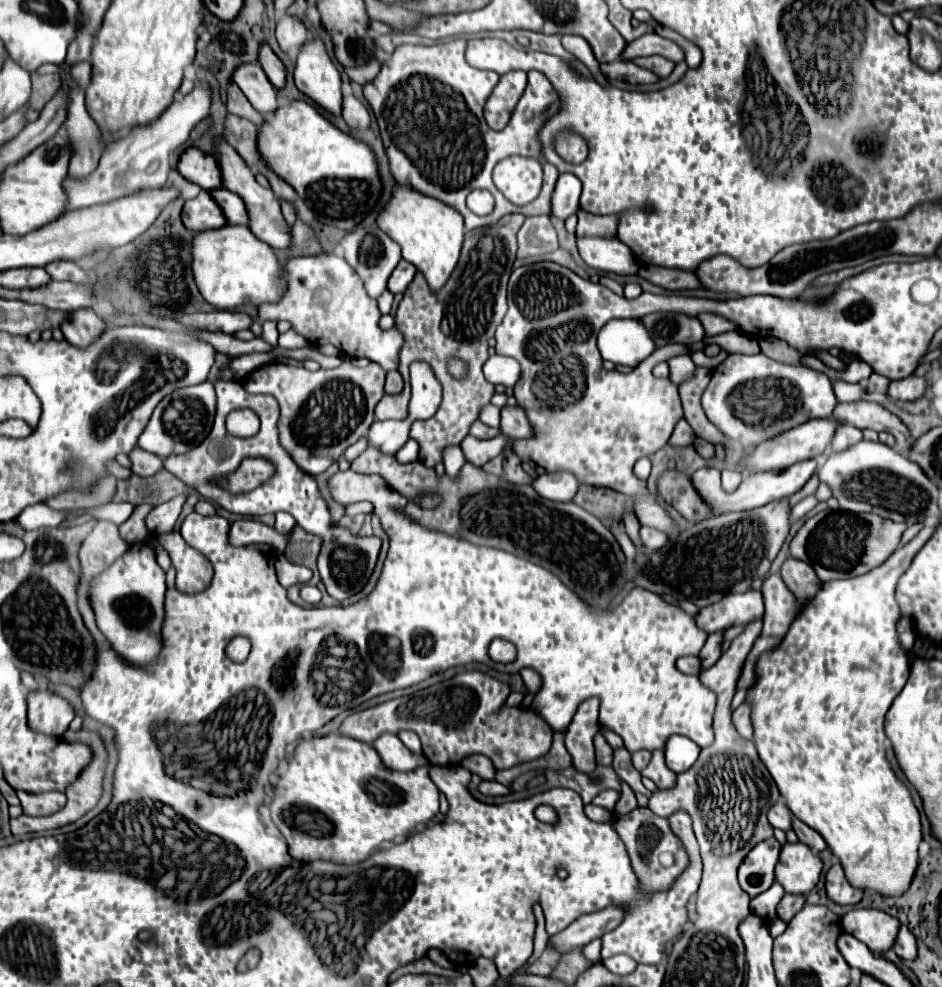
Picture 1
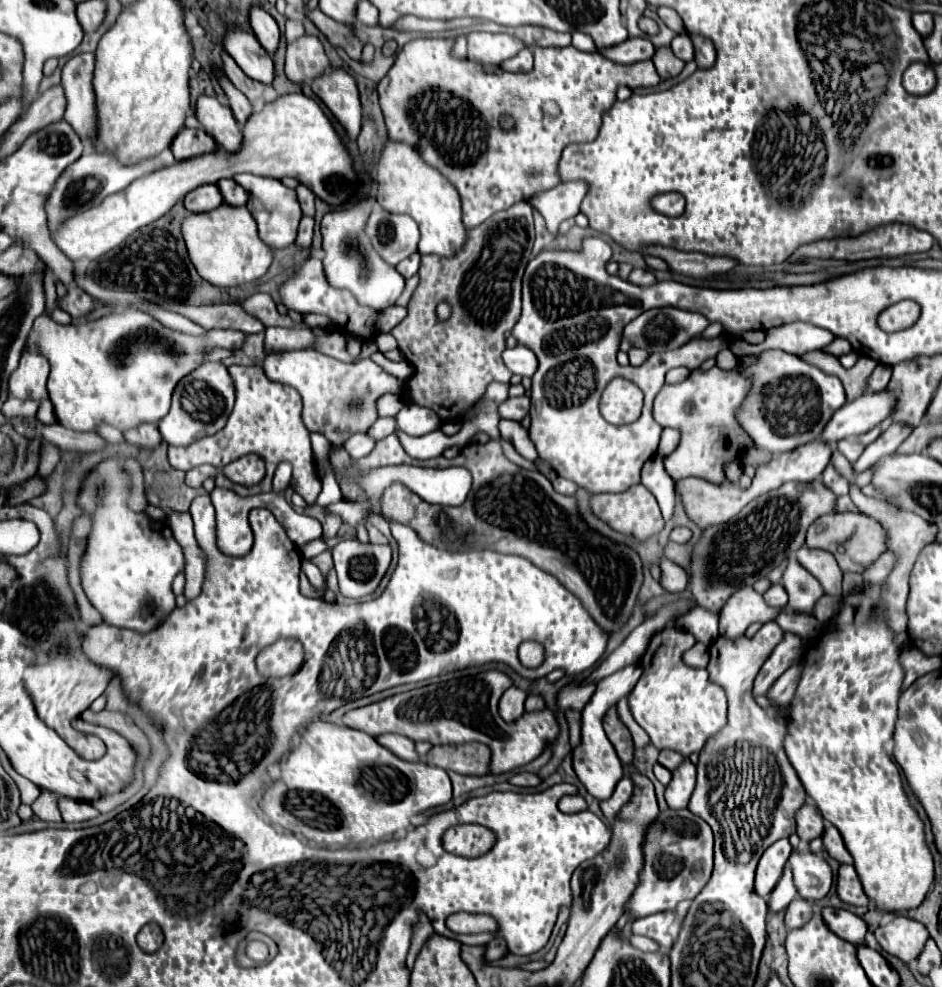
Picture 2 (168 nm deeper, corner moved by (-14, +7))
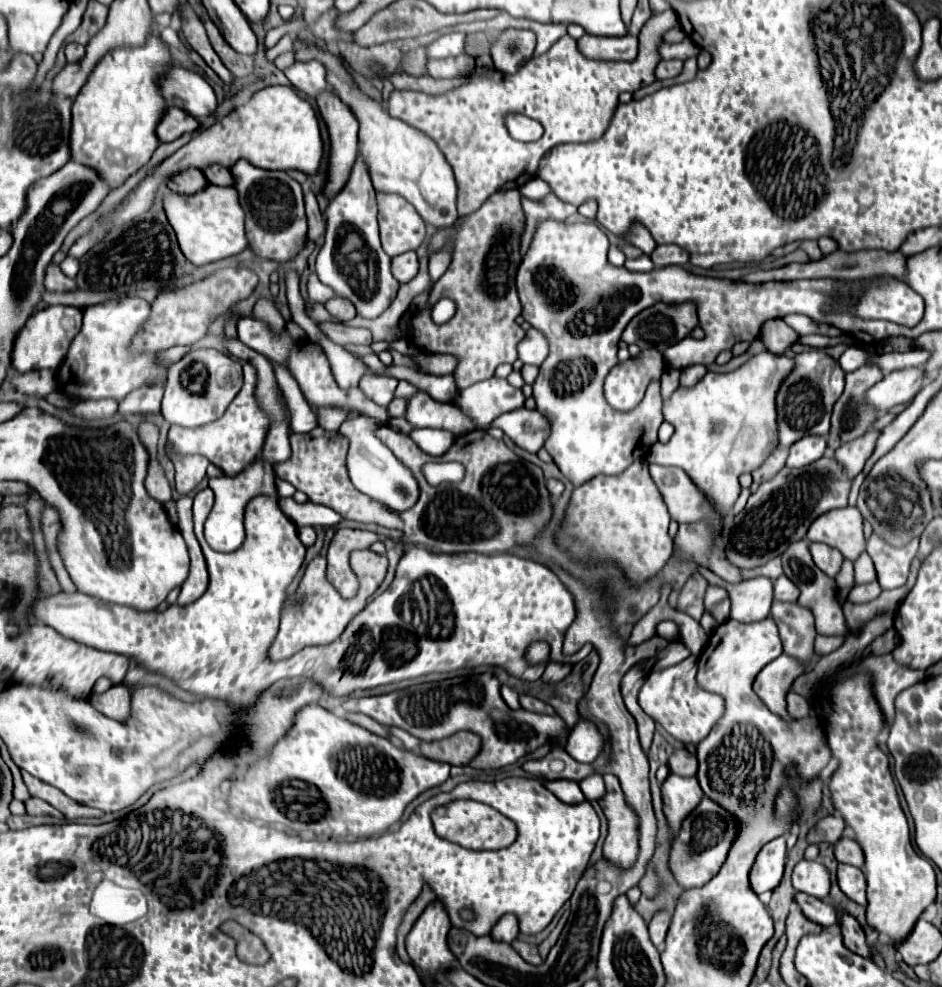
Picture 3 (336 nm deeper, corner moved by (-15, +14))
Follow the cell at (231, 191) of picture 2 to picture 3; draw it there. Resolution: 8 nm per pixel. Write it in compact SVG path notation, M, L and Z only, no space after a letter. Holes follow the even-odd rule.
M206 166L202 172L210 184L216 184L216 186L232 186L234 184L230 170L224 166Z

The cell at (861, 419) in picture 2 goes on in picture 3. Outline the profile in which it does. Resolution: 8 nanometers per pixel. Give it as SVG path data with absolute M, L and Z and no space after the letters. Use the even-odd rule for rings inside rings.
M904 368L890 372L868 390L868 402L880 412L896 404L908 404L924 386L924 368Z

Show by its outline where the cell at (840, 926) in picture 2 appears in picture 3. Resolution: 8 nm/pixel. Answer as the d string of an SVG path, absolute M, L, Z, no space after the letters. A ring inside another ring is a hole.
M794 892L794 902L800 906L804 916L808 916L812 922L816 922L820 926L838 924L838 910L824 904L822 900L812 898L812 896L804 894L804 892Z

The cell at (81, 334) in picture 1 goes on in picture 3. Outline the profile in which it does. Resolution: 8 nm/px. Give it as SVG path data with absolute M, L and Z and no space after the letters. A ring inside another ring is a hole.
M50 262L48 270L44 274L44 288L50 292L68 292L68 290L76 290L76 282L72 278L64 276L58 264Z

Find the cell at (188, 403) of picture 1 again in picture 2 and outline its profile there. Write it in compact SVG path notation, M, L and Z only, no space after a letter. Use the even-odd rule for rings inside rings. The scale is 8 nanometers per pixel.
M203 363L193 373L183 377L179 385L173 391L173 403L167 417L159 421L159 433L163 441L169 445L191 445L191 441L197 441L207 435L215 435L219 429L225 427L227 417L231 415L235 401L235 389L233 381L229 377L229 371L223 363Z

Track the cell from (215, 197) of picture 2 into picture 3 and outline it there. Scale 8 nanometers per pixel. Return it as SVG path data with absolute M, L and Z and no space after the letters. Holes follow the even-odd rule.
M192 168L180 170L180 174L176 174L176 178L168 180L168 188L178 194L194 194L194 192L202 190L204 186L208 186L204 174L200 170L192 170Z

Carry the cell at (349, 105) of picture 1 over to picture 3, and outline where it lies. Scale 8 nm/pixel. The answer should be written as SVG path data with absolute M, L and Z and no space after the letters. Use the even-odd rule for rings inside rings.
M358 156L348 184L328 204L328 212L326 212L326 224L328 226L326 226L324 244L322 244L320 254L316 258L316 274L318 274L320 282L324 282L326 286L330 286L336 292L336 296L342 296L342 298L350 300L356 306L356 310L358 310L358 314L362 318L378 318L392 304L392 300L396 298L398 286L400 286L398 280L390 272L390 256L380 246L376 212L378 212L376 210L376 190L374 190L372 182L370 182L367 165Z

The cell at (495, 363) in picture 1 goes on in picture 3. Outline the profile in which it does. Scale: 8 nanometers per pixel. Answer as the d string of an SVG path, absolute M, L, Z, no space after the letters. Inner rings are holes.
M530 328L526 332L526 338L518 344L518 358L524 364L534 364L540 366L544 362L544 358L548 356L550 348L548 348L548 340L544 338L544 332Z

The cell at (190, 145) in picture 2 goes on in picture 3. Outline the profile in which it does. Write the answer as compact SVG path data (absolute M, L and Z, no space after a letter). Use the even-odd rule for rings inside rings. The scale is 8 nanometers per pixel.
M168 106L164 118L160 118L160 126L156 126L156 136L160 142L172 142L184 132L194 132L198 126L198 120L192 118L188 112Z

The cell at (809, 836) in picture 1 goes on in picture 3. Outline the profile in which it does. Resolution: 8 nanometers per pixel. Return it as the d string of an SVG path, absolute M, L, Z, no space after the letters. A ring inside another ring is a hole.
M842 838L842 840L834 846L834 856L836 856L836 860L842 862L842 864L852 864L852 866L858 866L858 868L864 866L864 852L862 852L860 844L854 842L854 840Z

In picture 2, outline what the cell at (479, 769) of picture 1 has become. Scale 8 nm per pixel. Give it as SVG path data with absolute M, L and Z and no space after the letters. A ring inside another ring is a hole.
M479 743L437 745L427 753L427 763L463 775L487 775L491 771L491 749Z

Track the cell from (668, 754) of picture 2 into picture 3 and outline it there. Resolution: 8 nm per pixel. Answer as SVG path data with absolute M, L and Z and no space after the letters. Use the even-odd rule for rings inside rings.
M680 748L670 756L668 768L672 774L678 774L678 776L694 776L698 770L698 760L686 748Z

